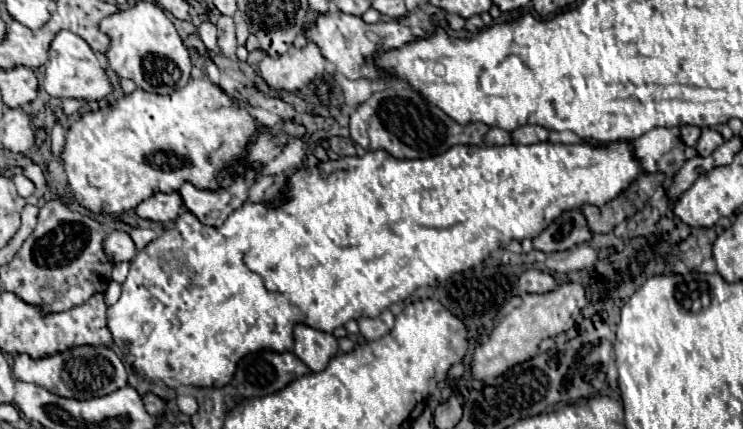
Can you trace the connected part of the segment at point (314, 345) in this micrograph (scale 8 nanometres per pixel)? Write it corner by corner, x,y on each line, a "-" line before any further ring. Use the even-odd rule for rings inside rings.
298,324
294,330
294,354
312,372
322,372
328,362
338,354
338,340
332,334

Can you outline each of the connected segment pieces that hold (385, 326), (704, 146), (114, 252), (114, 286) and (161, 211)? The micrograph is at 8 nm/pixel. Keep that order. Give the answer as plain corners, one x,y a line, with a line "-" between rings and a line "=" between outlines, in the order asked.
386,312
382,316
376,316
376,318
358,318
358,328
360,328
360,334
366,338
366,340
378,340
382,338
386,332
390,332
390,326
392,326
392,316
=
704,128
702,136
700,136
698,144
696,144
696,150
698,150
700,156
710,156
720,144
724,144
720,132
714,130
714,128
=
122,230
110,232
104,248
106,248
106,254
110,256
110,260
114,260
114,262
130,262
138,252
130,234
122,232
=
113,280
112,282
110,282
106,292
104,293
105,303
107,304
107,306
110,306
117,302
120,297
121,290
121,284
118,284
=
178,192
172,194
154,194
148,200
140,202
136,206
136,214
144,220
152,220
152,222
174,222
178,218
178,210
182,206
182,200
178,196

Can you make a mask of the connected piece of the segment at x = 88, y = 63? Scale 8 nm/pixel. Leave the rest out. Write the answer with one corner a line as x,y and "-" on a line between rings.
68,30
58,32
50,44
50,60
46,64
44,88
50,96
76,98
76,100
86,100
86,102
104,100
114,90
106,70
102,68
98,56
92,52
88,42

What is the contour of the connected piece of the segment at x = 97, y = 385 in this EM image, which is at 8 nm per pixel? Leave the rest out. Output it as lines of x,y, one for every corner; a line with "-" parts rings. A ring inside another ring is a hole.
74,346
64,352
56,352
44,358
30,358
28,354
14,356
14,376
38,384
58,396
88,400
96,396
110,394
118,388
126,386
126,366
124,362
106,346

